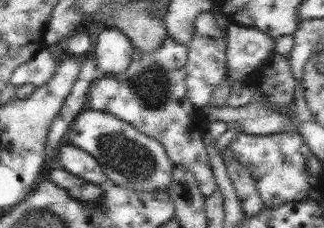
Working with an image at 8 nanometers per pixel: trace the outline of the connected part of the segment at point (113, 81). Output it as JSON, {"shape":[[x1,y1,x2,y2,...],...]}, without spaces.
{"shape":[[167,35,163,45,154,51,140,51,135,47,126,71,115,75,101,74,92,81,87,95,87,107,108,111,133,125,138,131,157,139,164,146,170,161,191,173,199,184,202,196,208,198,219,189,203,140,202,115,187,98,187,53,187,45,182,45]]}

